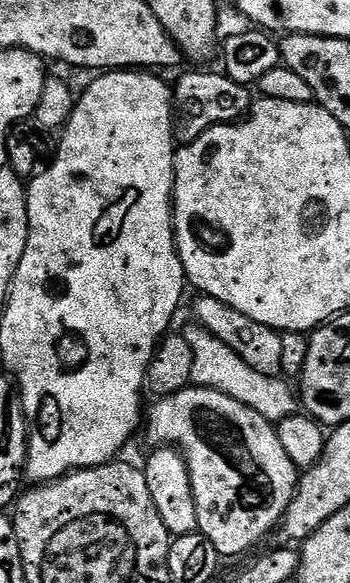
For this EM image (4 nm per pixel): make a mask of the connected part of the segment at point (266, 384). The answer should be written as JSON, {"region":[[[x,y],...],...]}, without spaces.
{"region":[[[192,325],[182,334],[185,341],[189,341],[189,353],[193,357],[191,381],[194,386],[225,393],[233,397],[233,401],[241,401],[241,405],[261,413],[261,417],[265,417],[273,425],[278,425],[282,419],[300,410],[300,400],[296,392],[295,395],[291,392],[291,387],[287,384],[290,382],[286,378],[257,373],[257,369],[253,369],[253,365],[245,365],[245,361],[241,361],[241,357],[237,357],[237,353],[233,353],[233,349],[225,345],[225,341],[221,341],[221,337],[213,337],[213,333],[201,326]]]}

